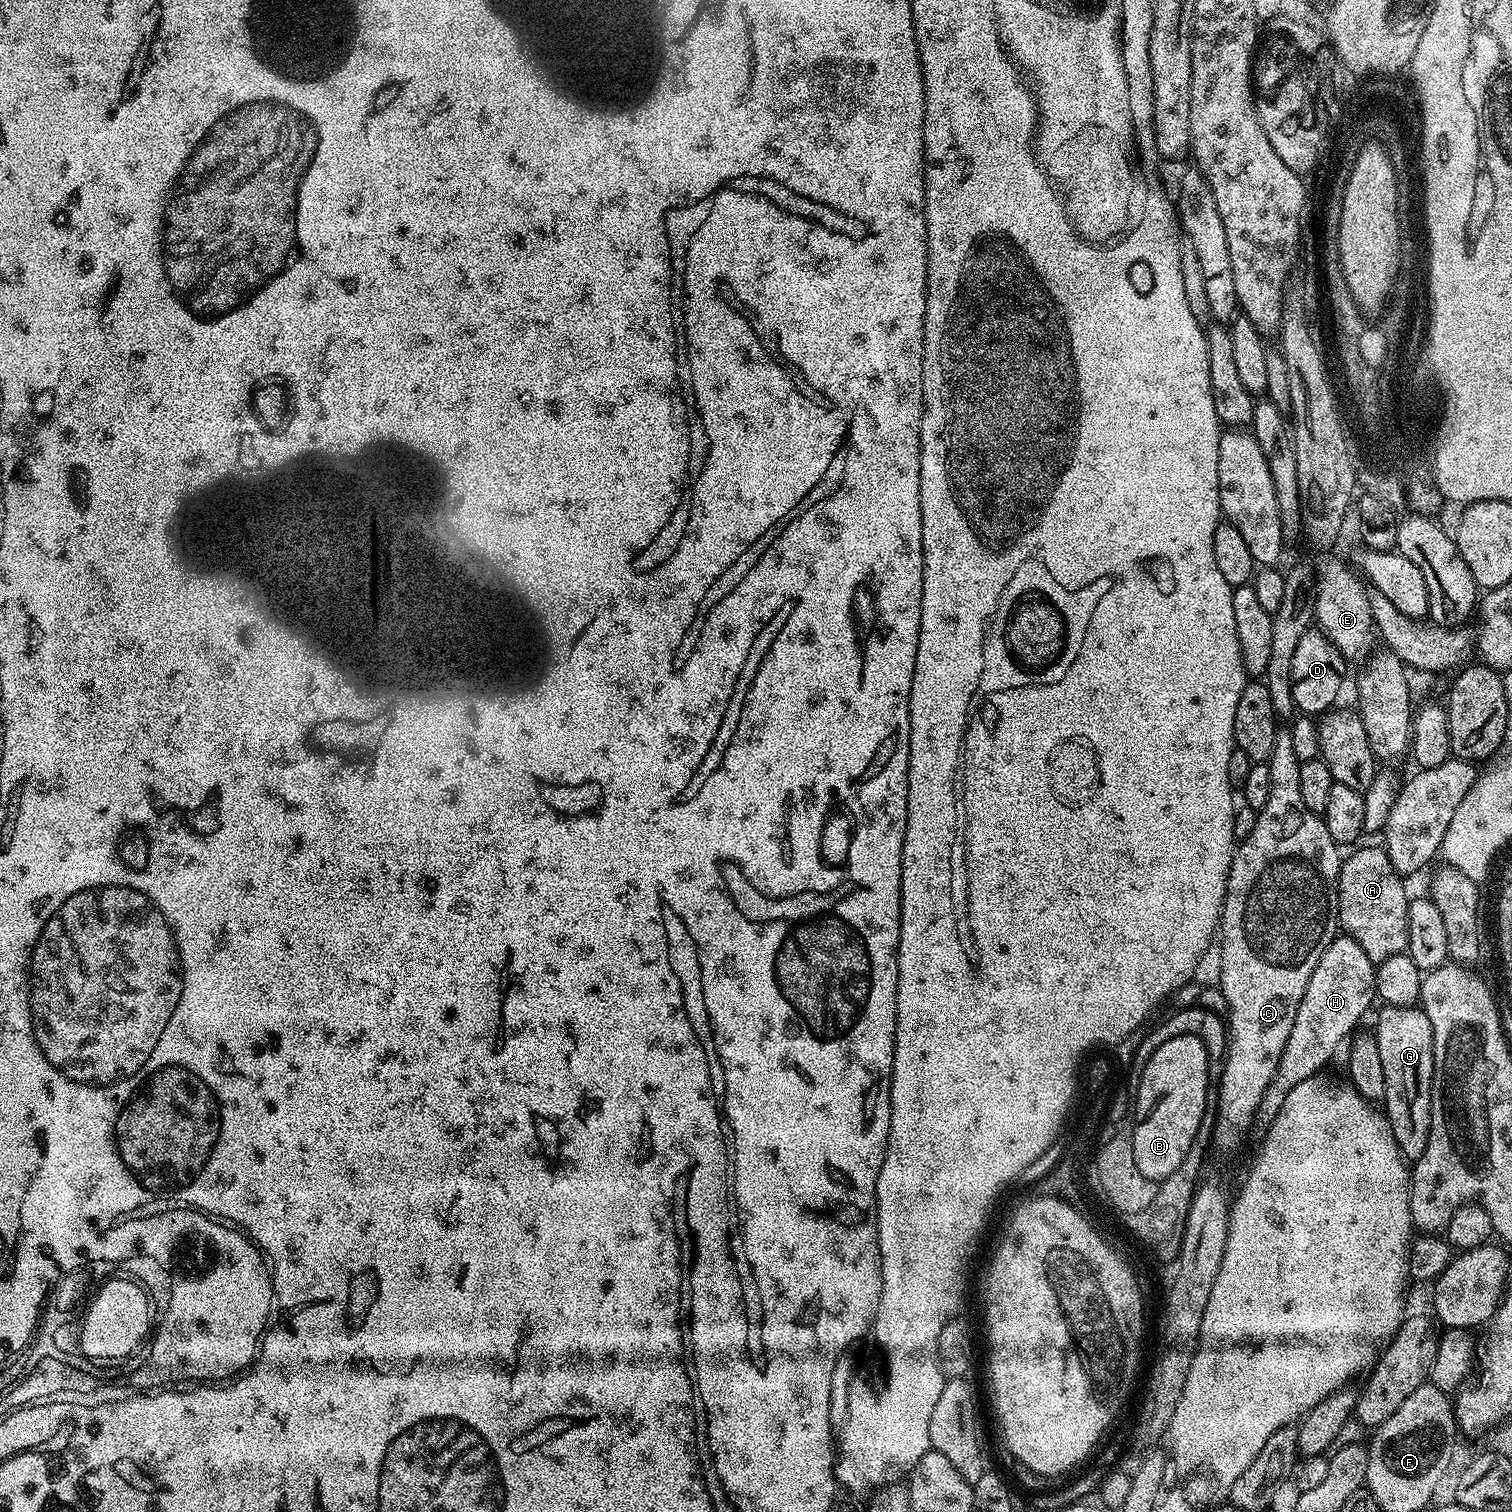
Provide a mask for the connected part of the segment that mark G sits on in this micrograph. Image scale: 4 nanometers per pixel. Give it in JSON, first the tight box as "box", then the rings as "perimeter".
{"box":[1374,1007,1434,1162],"perimeter":[[[1381,1007],[1376,1020],[1374,1039],[1382,1058],[1382,1074],[1386,1090],[1382,1108],[1388,1111],[1386,1121],[1392,1137],[1405,1161],[1415,1162],[1426,1150],[1432,1121],[1432,1079],[1434,1078],[1434,1042],[1430,1018],[1423,1008]]]}

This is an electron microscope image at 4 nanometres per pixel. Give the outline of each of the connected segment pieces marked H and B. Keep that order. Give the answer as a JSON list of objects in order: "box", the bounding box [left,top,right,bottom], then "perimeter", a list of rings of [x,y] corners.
[{"box":[1257,934,1375,1121],"perimeter":[[[1343,934],[1337,935],[1323,952],[1307,983],[1306,994],[1299,1003],[1298,1014],[1295,1015],[1294,1025],[1291,1026],[1279,1060],[1279,1070],[1259,1103],[1257,1115],[1260,1120],[1272,1121],[1286,1102],[1286,1094],[1294,1086],[1320,1074],[1319,1071],[1333,1058],[1372,1000],[1375,1001],[1375,988],[1375,964],[1366,957],[1366,952],[1358,942]]]},{"box":[1132,1034,1208,1182],"perimeter":[[[1182,1034],[1172,1036],[1154,1051],[1142,1071],[1141,1084],[1134,1091],[1134,1107],[1142,1114],[1142,1119],[1135,1125],[1132,1134],[1134,1162],[1145,1179],[1157,1182],[1164,1181],[1168,1175],[1174,1174],[1182,1165],[1187,1151],[1198,1128],[1202,1123],[1203,1112],[1206,1110],[1206,1094],[1208,1078],[1208,1051],[1196,1036]]]}]

